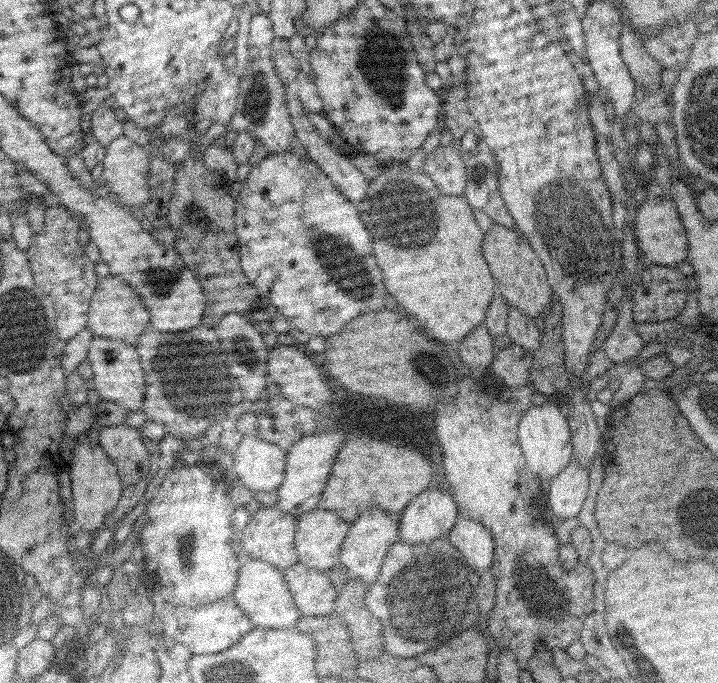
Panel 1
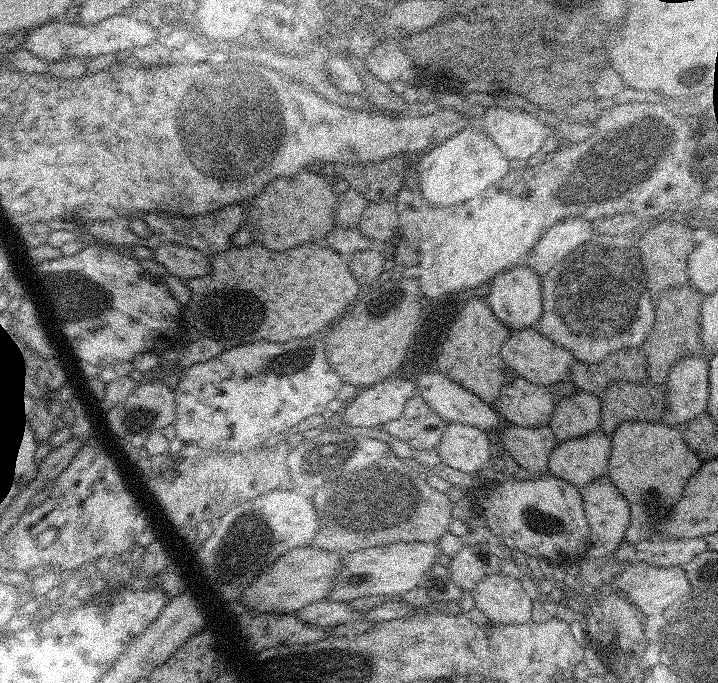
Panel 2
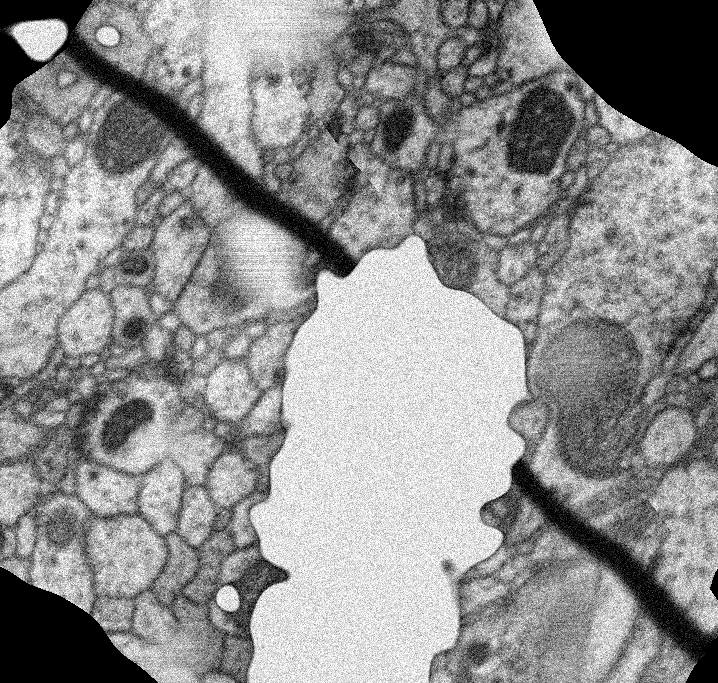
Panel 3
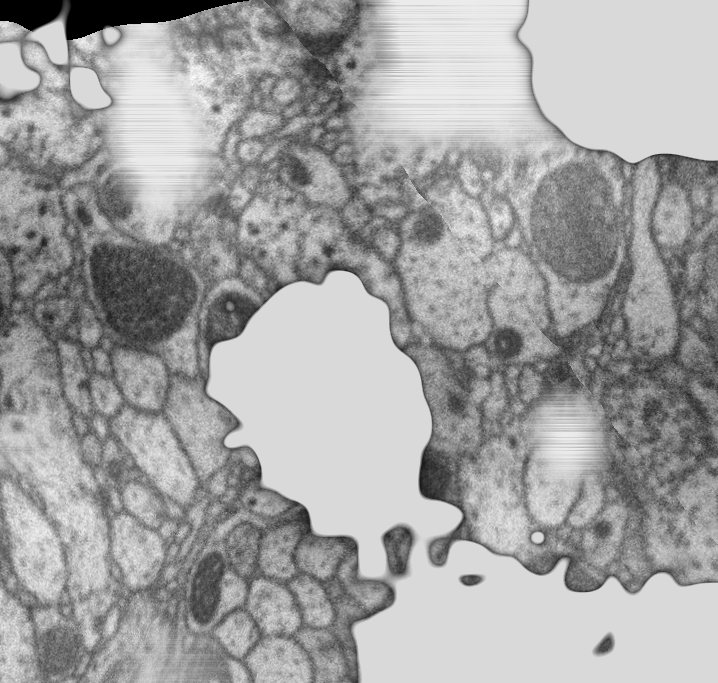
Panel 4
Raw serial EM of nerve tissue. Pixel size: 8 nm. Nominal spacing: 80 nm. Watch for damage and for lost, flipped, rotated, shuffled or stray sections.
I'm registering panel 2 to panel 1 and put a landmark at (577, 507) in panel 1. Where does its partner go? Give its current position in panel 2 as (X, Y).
(538, 128)

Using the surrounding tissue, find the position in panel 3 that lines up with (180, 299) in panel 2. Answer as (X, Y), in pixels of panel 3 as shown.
(481, 230)

